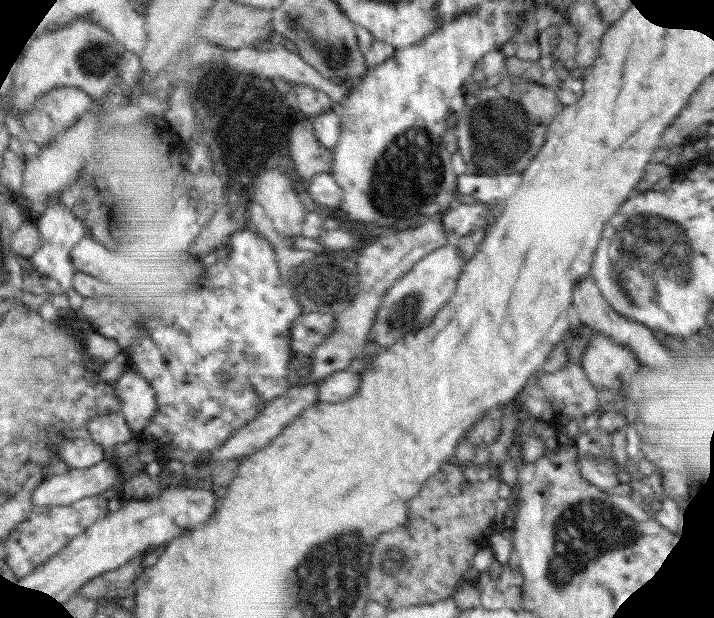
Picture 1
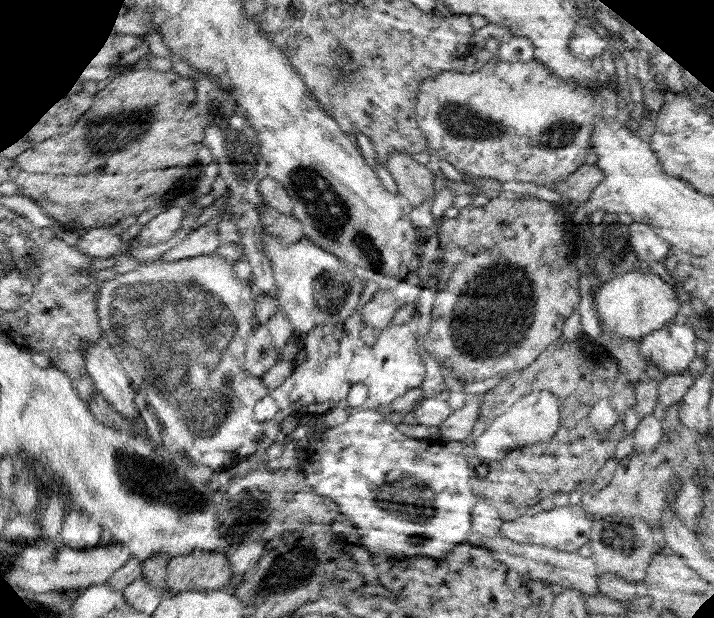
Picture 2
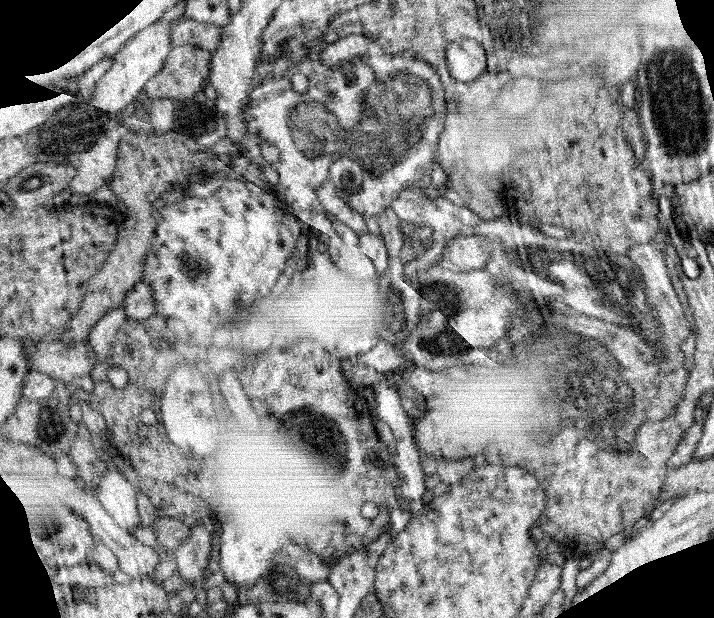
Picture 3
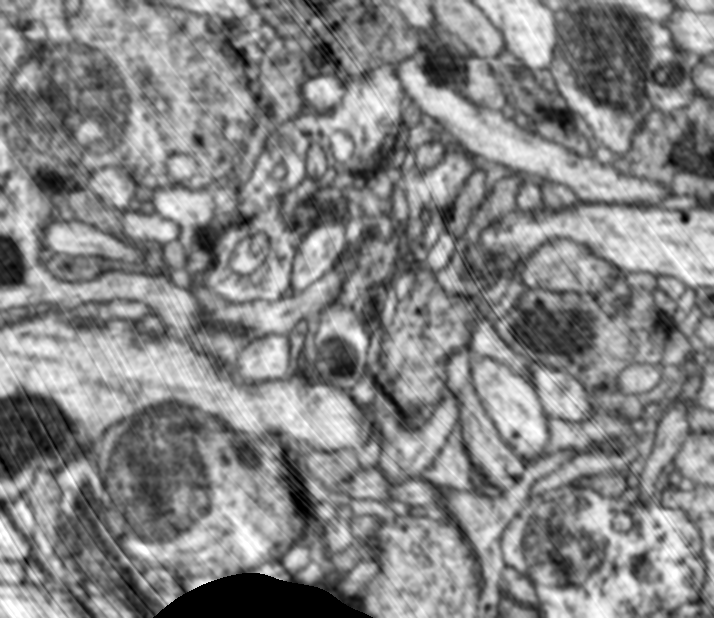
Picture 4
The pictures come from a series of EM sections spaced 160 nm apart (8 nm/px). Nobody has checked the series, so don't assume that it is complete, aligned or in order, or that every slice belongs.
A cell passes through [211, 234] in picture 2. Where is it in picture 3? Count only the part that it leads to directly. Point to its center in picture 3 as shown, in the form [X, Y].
[452, 144]

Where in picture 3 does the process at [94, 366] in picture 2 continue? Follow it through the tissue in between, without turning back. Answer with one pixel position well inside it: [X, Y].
[350, 49]

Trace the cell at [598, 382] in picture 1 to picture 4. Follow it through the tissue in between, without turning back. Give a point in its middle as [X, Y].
[520, 589]

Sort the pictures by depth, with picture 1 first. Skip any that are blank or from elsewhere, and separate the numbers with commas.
1, 4, 3, 2

